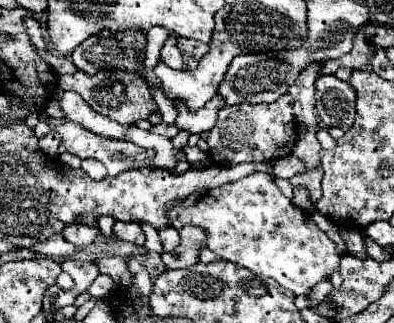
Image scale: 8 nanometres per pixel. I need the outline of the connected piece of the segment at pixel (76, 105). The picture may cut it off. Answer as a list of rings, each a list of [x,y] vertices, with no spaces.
[[[64,91],[58,103],[68,121],[82,125],[84,129],[88,129],[96,135],[102,135],[108,139],[124,139],[124,135],[128,131],[128,127],[96,113],[76,91]]]

